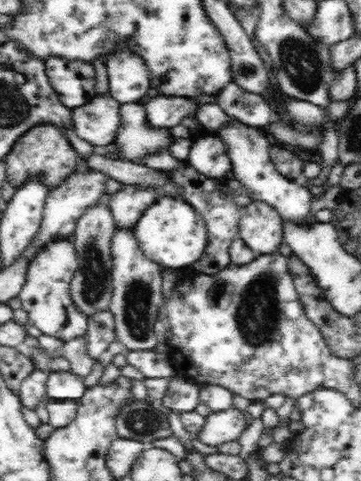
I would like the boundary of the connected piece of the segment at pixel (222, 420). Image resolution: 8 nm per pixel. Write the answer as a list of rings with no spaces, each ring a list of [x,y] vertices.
[[[237,408],[216,411],[206,417],[205,423],[195,437],[205,445],[221,445],[235,441],[247,427],[245,415]]]

